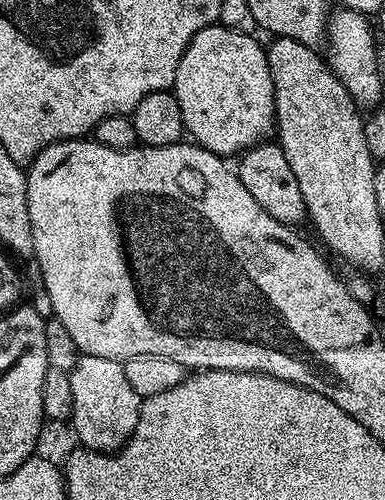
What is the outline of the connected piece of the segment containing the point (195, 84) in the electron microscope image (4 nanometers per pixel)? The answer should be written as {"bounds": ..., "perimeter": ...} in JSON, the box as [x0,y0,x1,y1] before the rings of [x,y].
{"bounds":[174,24,276,156],"perimeter":[[[219,24],[202,28],[186,48],[178,64],[174,93],[178,108],[182,108],[182,120],[187,137],[195,145],[221,156],[239,156],[246,150],[259,146],[273,133],[276,124],[274,84],[270,80],[268,52],[250,34],[227,30]]]}

